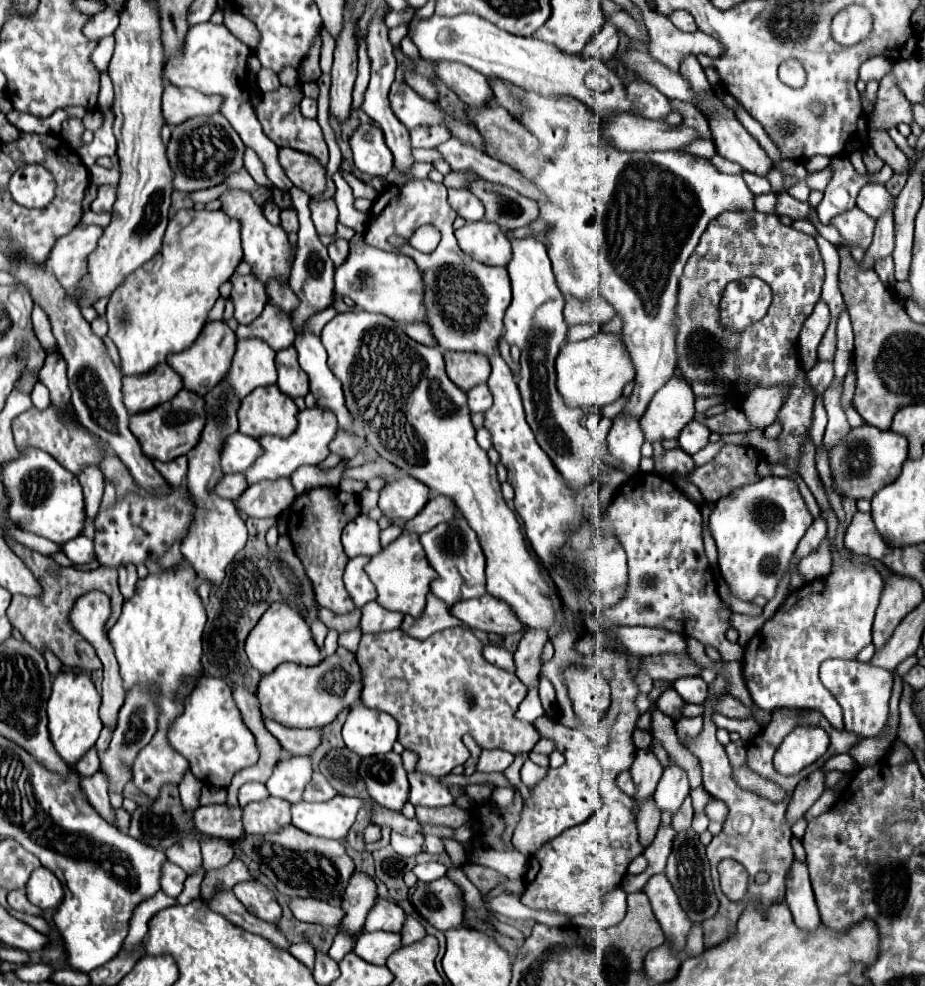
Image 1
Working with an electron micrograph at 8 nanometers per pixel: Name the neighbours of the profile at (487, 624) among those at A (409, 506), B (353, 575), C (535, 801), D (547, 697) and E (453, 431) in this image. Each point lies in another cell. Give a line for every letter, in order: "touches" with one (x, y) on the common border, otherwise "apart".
A: apart
B: apart
C: apart
D: apart
E: touches (509, 607)

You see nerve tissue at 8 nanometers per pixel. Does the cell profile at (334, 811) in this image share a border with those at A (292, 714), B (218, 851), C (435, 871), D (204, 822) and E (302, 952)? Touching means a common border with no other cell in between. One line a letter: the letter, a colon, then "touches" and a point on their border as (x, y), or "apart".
A: apart
B: apart
C: apart
D: apart
E: apart

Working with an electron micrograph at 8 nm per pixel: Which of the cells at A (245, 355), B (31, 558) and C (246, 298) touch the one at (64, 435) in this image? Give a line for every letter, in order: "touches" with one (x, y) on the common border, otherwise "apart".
A: apart
B: apart
C: apart

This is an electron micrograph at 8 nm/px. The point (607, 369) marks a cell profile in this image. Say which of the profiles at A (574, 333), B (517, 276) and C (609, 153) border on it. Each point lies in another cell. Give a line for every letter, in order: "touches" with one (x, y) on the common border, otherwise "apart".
A: touches (580, 340)
B: touches (558, 389)
C: touches (629, 357)

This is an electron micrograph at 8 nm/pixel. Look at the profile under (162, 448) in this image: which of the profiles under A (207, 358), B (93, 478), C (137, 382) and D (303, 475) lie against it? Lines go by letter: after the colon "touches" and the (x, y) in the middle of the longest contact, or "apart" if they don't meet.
A: touches (193, 392)
B: apart
C: touches (159, 404)
D: apart

